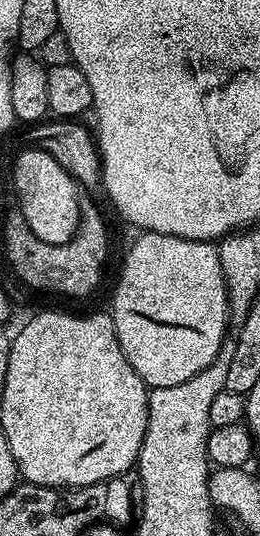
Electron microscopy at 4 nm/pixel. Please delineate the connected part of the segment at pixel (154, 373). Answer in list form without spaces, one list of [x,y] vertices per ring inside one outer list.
[[[142,231],[140,235],[141,237],[130,246],[129,253],[125,256],[125,265],[121,268],[121,277],[117,280],[117,289],[113,292],[111,315],[115,326],[115,334],[119,338],[119,346],[127,358],[127,362],[131,362],[135,374],[139,374],[139,378],[145,383],[146,389],[179,386],[179,382],[187,382],[191,378],[195,378],[200,372],[207,370],[207,366],[211,366],[211,362],[217,360],[217,355],[223,351],[224,344],[221,343],[225,340],[225,327],[230,327],[231,324],[229,295],[225,289],[223,266],[217,253],[218,245],[208,240],[188,240],[187,238],[179,238],[171,234],[159,234],[158,232]]]

